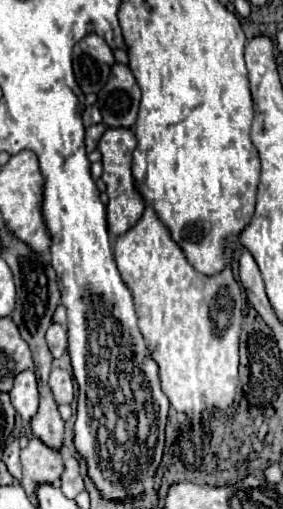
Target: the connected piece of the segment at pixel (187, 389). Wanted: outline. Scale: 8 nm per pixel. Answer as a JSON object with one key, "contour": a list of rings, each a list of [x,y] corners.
{"contour":[[[151,206],[145,208],[141,220],[131,230],[113,240],[113,254],[123,282],[133,294],[135,312],[139,318],[137,326],[141,330],[141,336],[145,338],[151,358],[159,366],[161,388],[169,398],[171,406],[187,416],[229,408],[235,400],[239,386],[237,366],[239,366],[239,334],[243,318],[241,286],[235,280],[233,270],[225,268],[213,278],[195,272],[195,268],[187,264],[183,250],[171,240],[169,230],[155,216]]]}

